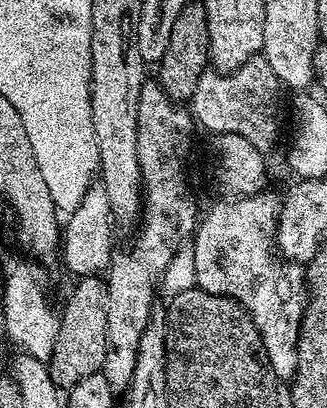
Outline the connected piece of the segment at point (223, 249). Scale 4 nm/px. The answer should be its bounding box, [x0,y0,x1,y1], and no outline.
[190,190,308,380]

